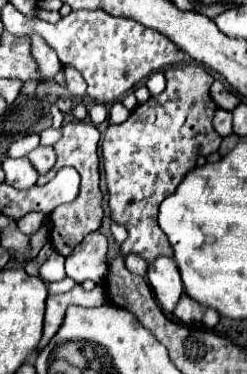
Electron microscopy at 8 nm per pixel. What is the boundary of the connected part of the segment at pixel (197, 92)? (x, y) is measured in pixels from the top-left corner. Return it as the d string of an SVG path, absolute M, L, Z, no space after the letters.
M174 66L164 76L166 90L136 106L126 122L108 126L102 140L112 220L128 230L120 252L124 256L134 252L146 262L152 262L154 256L172 256L172 246L156 220L160 202L178 188L180 180L196 166L198 156L216 152L222 142L212 128L216 106L208 90L214 78L202 66Z

